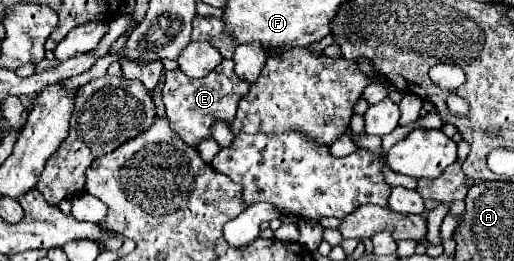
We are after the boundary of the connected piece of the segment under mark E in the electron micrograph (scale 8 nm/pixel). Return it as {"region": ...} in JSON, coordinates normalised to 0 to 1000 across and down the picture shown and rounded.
{"region":[[[434,226],[430,249],[422,249],[422,264],[414,264],[403,295],[391,295],[391,303],[364,295],[348,264],[321,272],[317,395],[325,410],[329,479],[337,502],[344,502],[352,517],[352,533],[364,556],[383,556],[391,533],[411,517],[407,487],[418,456],[434,456],[446,471],[453,464],[453,448],[461,433],[461,395],[484,341],[488,341],[488,318],[469,310],[453,280],[453,234],[449,226]]]}

